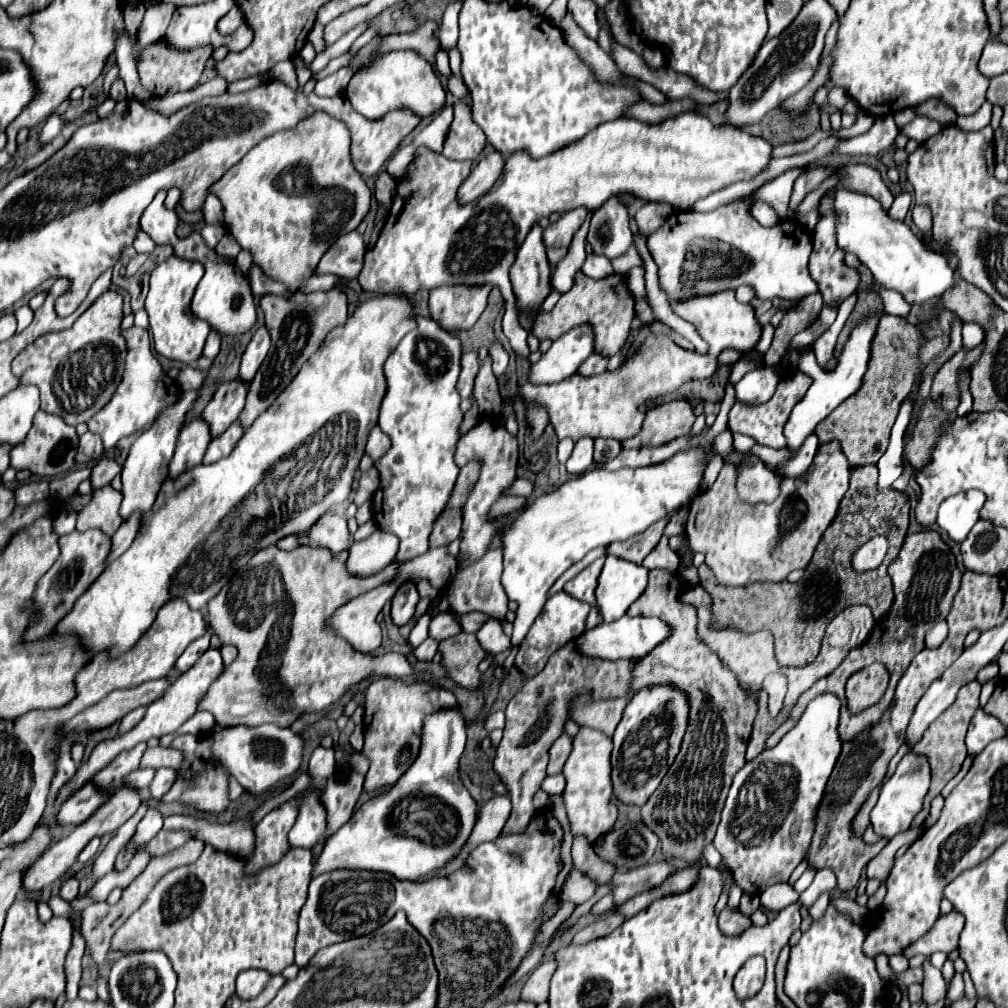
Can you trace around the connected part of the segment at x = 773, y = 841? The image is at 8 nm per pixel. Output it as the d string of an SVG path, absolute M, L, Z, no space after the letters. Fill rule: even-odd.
M831 694L817 696L797 726L791 728L777 746L763 750L737 772L721 812L713 846L721 852L725 866L733 872L741 890L761 894L771 884L787 882L809 850L817 812L841 752L837 732L839 704L841 702ZM769 792L779 792L775 804L767 800Z

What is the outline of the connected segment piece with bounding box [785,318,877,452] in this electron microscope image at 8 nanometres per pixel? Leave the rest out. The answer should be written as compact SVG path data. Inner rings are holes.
M867 318L865 322L861 322L859 326L855 326L855 330L851 332L851 338L847 340L845 348L843 348L843 354L841 354L841 360L837 362L835 370L831 372L824 372L822 368L817 364L813 349L810 347L798 347L801 356L799 358L798 369L801 372L805 372L813 384L811 388L807 390L807 394L801 398L801 402L795 404L787 424L785 424L785 438L787 438L787 450L791 452L797 452L801 448L801 444L805 442L807 436L813 434L815 426L827 418L827 414L831 414L845 398L849 398L851 394L857 392L859 384L861 384L861 378L867 370L867 360L869 360L869 346L871 346L871 338L877 330L877 318Z

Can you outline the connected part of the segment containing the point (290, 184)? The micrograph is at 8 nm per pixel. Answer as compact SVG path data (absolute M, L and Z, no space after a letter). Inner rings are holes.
M315 112L303 118L295 128L263 138L211 188L210 193L223 204L225 226L239 246L253 254L253 262L261 266L267 278L285 284L291 292L299 290L299 286L311 278L317 262L333 240L355 230L369 212L371 192L361 174L353 168L349 148L351 132L347 124L327 112Z

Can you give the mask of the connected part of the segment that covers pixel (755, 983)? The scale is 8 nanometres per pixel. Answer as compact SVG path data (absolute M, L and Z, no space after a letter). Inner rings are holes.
M755 956L743 964L733 981L733 990L737 998L745 1000L749 996L755 996L763 988L765 980L765 958Z

